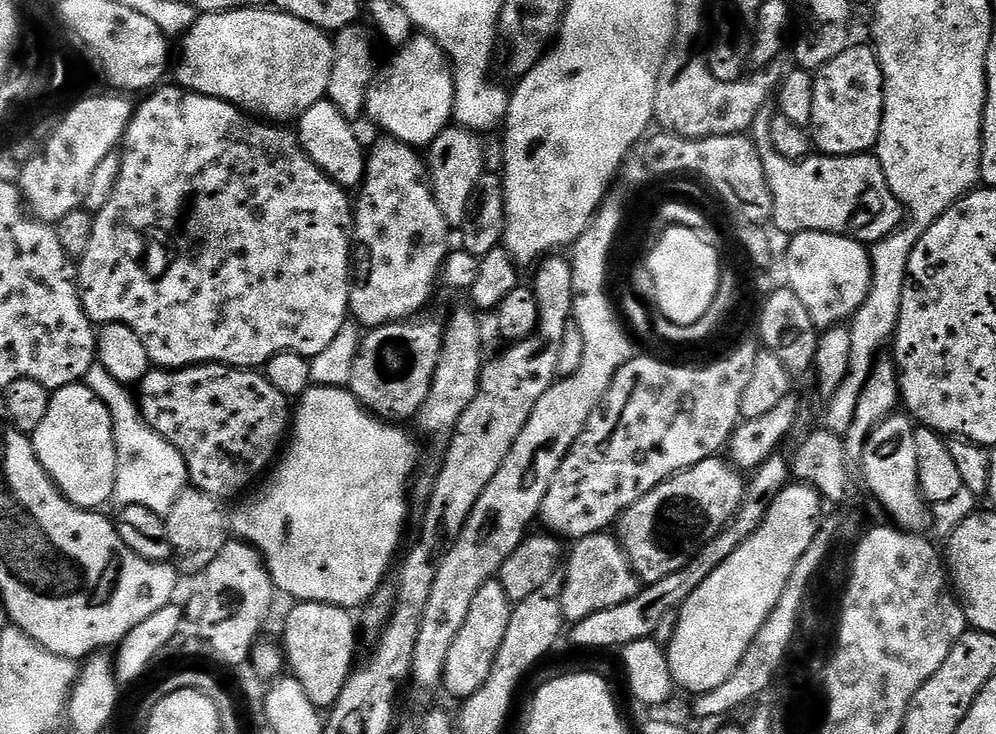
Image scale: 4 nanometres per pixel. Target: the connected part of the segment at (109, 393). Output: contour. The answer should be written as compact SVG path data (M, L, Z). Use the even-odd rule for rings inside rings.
M97 363L91 368L86 377L86 383L88 388L94 390L94 394L98 394L100 401L110 410L114 442L116 443L116 481L112 491L112 500L115 503L118 502L117 505L120 506L146 506L146 510L154 510L160 516L167 517L178 494L183 492L189 483L186 462L182 458L182 454L178 454L178 450L174 450L174 446L170 446L170 442L166 442L166 438L162 438L154 430L148 428L148 423L140 417L140 409L133 393L131 396L128 393L131 391L125 385L110 378L110 374L106 374L106 370L101 364Z

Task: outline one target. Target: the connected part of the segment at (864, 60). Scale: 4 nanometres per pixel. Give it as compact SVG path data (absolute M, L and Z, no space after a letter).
M871 46L841 47L814 75L812 143L826 156L863 156L876 147L884 113L884 71Z

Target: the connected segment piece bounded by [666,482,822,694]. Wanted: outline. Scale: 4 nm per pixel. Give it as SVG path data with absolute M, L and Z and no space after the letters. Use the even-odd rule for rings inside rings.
M789 483L770 506L762 526L680 605L672 641L666 644L672 679L679 687L681 684L691 694L713 691L734 674L747 647L782 598L798 558L814 542L822 521L820 504L822 497L815 488Z

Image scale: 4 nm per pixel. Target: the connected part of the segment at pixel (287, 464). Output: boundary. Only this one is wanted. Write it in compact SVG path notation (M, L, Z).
M313 386L303 396L299 397L297 404L300 405L297 408L295 405L294 415L290 420L290 439L287 441L286 451L283 453L283 456L285 455L284 461L282 461L283 456L279 461L279 464L281 463L280 472L273 471L251 495L244 498L249 498L249 500L241 499L239 501L241 504L236 509L234 507L231 509L230 528L239 539L243 540L245 544L252 545L264 557L264 562L268 565L268 572L272 576L273 585L279 591L281 588L286 595L293 596L293 601L333 604L339 608L356 610L367 604L376 591L385 583L384 575L387 574L388 567L392 564L392 559L394 559L394 564L398 553L401 551L400 535L404 532L404 519L408 516L410 485L413 483L414 477L418 472L416 463L420 460L420 448L416 445L415 438L404 429L407 427L401 426L396 422L382 420L379 416L373 416L367 408L363 408L352 397L351 392L347 388L321 388Z

